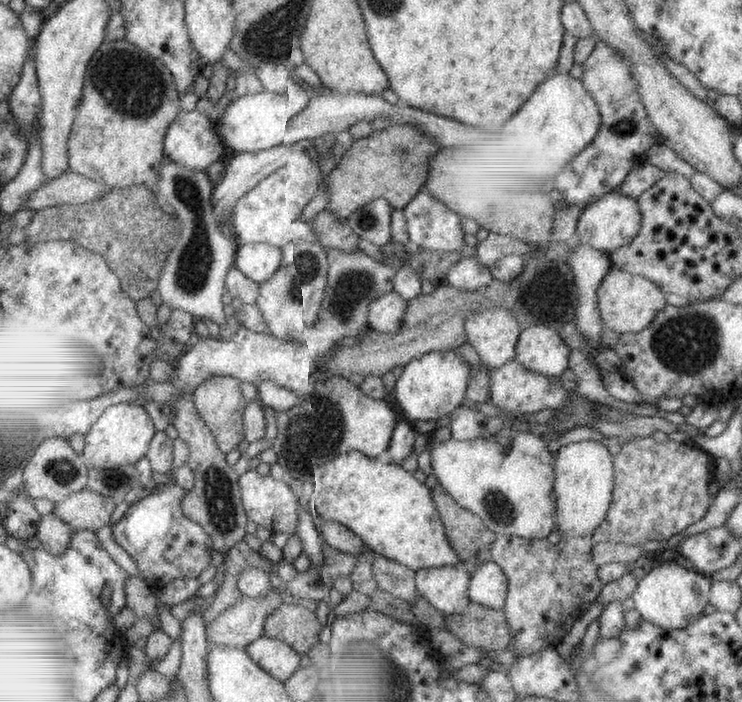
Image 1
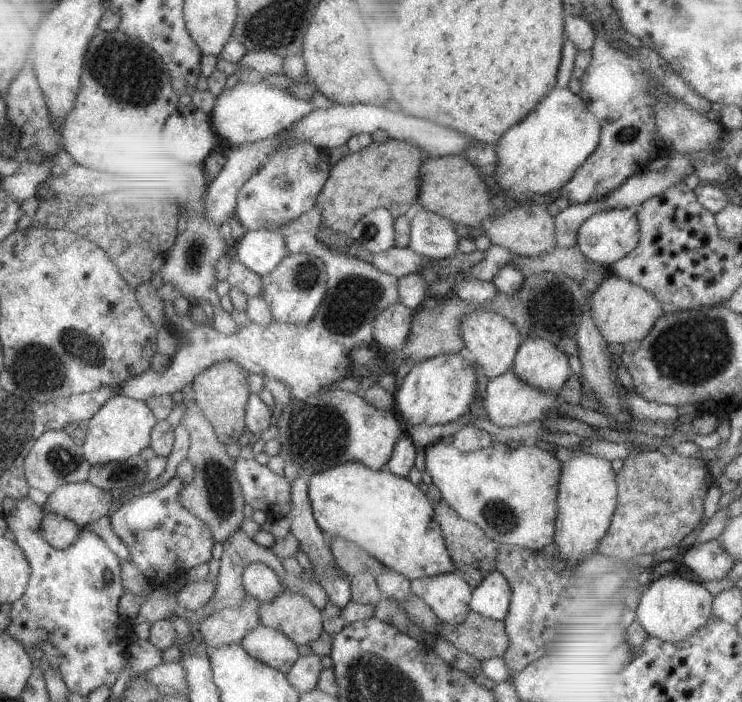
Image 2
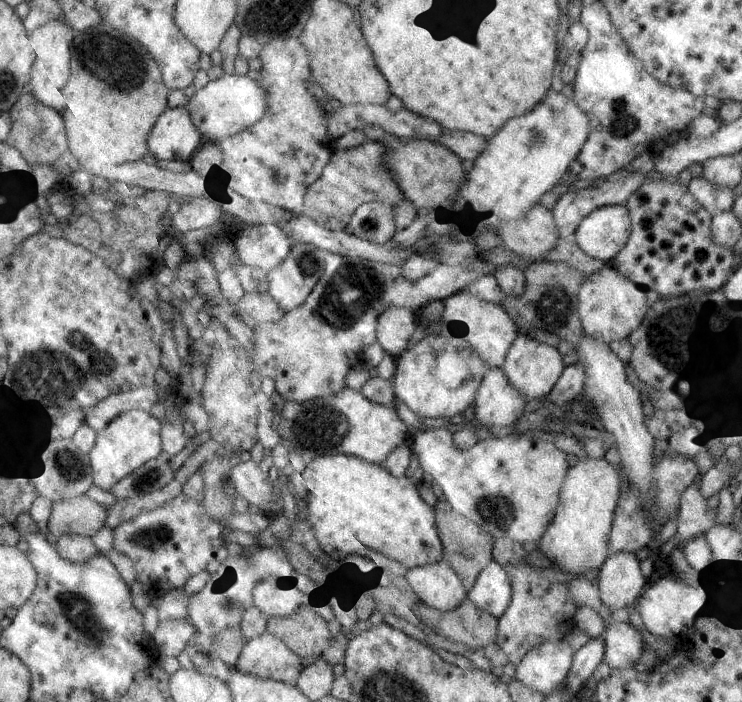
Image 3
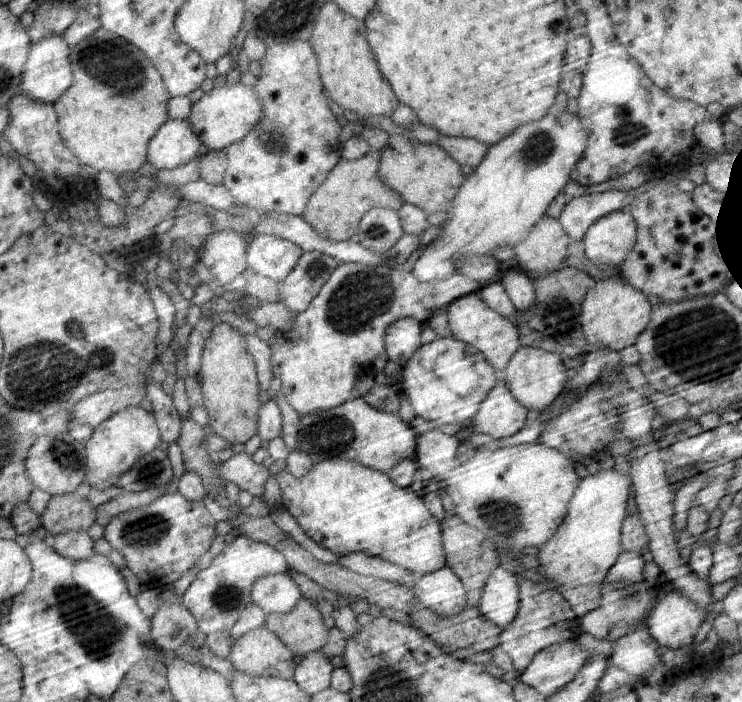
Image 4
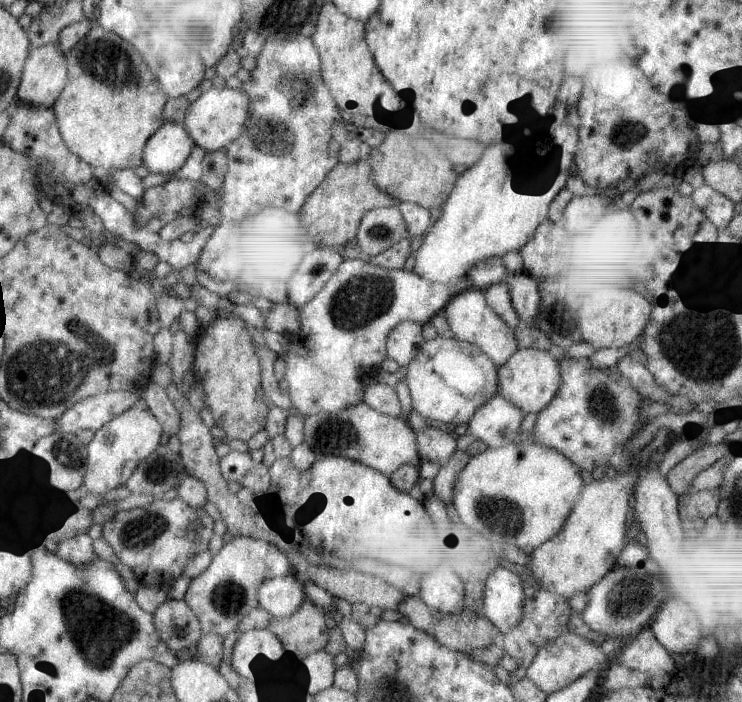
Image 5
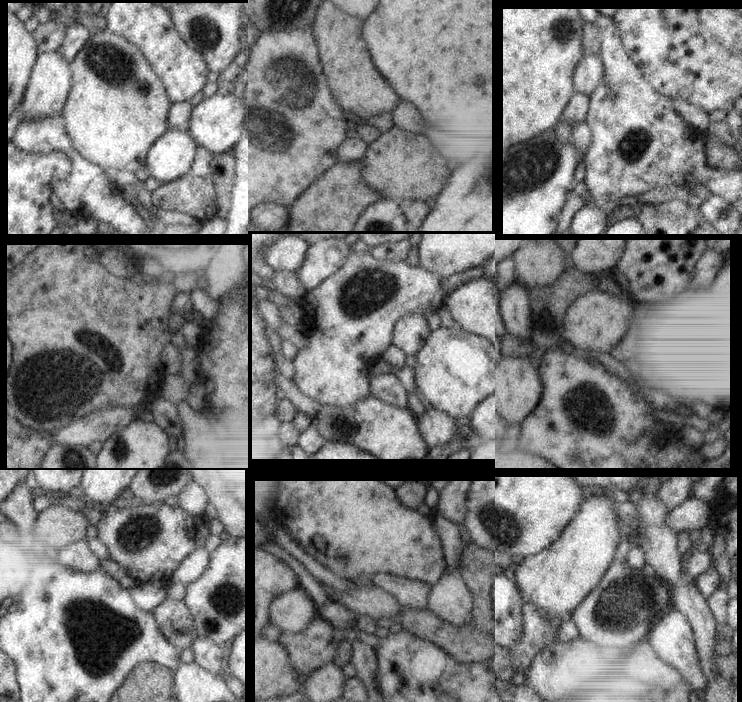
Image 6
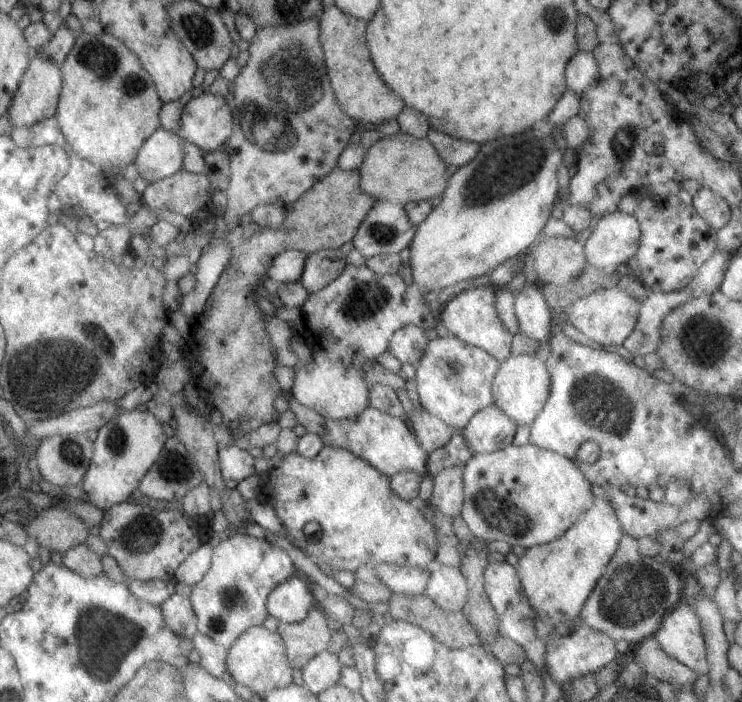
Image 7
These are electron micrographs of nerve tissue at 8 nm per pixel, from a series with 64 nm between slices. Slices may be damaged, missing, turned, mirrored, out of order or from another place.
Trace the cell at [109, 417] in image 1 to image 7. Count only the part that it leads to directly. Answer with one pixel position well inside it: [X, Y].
[126, 447]

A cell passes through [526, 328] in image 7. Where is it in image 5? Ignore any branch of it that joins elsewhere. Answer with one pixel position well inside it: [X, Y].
[523, 289]

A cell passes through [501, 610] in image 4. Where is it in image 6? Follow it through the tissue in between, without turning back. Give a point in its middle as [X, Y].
[501, 605]

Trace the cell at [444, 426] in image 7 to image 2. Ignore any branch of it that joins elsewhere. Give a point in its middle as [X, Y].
[511, 492]

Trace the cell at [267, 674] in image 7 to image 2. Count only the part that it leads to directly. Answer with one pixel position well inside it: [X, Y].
[270, 647]

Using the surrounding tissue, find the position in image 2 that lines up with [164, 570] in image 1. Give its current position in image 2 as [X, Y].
[164, 560]

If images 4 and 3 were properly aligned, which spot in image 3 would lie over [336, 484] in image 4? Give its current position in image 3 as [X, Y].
[331, 477]

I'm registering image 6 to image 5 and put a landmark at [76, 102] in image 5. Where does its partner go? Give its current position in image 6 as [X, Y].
[84, 104]

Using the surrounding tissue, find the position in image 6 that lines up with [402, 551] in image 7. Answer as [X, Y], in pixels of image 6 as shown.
[409, 563]

